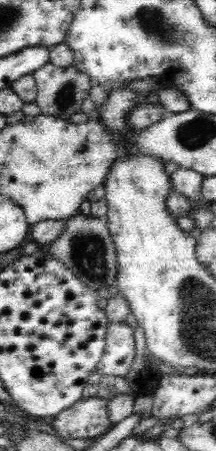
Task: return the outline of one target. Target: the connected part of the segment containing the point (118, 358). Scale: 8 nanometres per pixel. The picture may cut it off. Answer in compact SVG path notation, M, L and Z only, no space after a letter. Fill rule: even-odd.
M108 321L104 354L95 371L106 376L129 376L134 362L134 335L123 321Z

